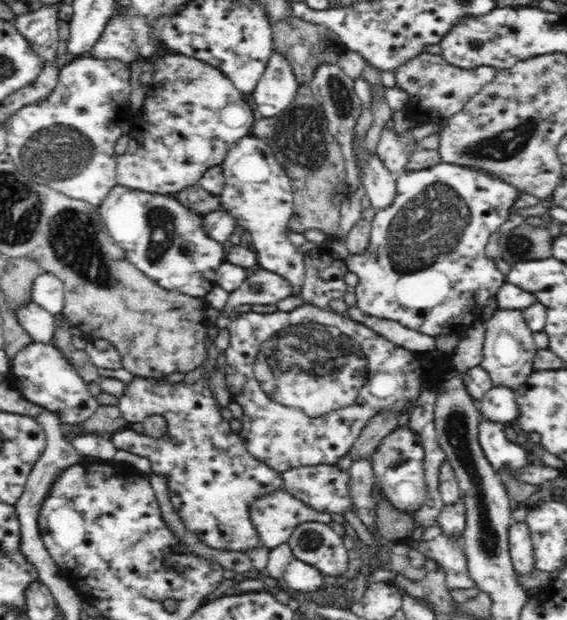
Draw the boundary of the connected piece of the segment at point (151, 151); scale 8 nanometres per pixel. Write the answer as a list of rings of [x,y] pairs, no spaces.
[[[181,54],[155,60],[145,69],[155,70],[153,82],[147,88],[139,113],[132,119],[134,142],[124,154],[117,156],[116,181],[130,189],[151,194],[174,195],[188,186],[197,185],[207,169],[221,165],[229,148],[244,136],[251,134],[253,110],[243,99],[243,93],[221,71],[197,58]]]

